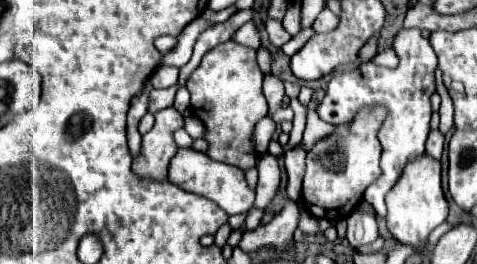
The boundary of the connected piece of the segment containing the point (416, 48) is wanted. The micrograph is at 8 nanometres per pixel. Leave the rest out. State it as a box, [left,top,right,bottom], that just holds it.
[316,28,438,218]

